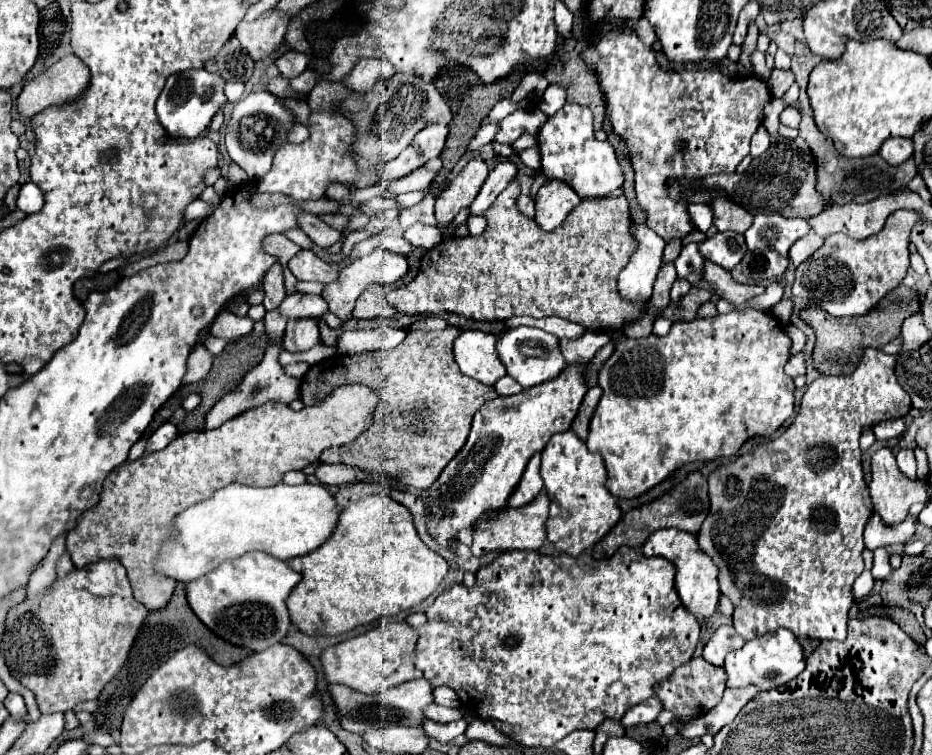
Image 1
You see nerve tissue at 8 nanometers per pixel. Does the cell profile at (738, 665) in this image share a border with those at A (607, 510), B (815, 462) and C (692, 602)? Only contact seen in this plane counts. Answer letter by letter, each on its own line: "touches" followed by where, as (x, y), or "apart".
A: apart
B: touches (774, 630)
C: apart

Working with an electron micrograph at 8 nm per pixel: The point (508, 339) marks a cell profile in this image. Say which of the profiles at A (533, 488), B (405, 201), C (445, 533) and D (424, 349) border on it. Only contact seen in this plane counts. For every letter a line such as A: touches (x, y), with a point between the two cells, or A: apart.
A: apart
B: apart
C: touches (548, 380)
D: apart

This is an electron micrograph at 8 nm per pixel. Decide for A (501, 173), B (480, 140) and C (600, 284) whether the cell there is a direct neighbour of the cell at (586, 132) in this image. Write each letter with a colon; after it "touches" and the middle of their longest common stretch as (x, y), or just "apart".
A: apart
B: apart
C: touches (597, 197)

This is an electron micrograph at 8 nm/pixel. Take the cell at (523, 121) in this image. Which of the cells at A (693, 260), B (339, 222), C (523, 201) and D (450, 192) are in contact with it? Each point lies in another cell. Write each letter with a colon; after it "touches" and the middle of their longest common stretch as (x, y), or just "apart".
A: apart
B: apart
C: apart
D: apart

